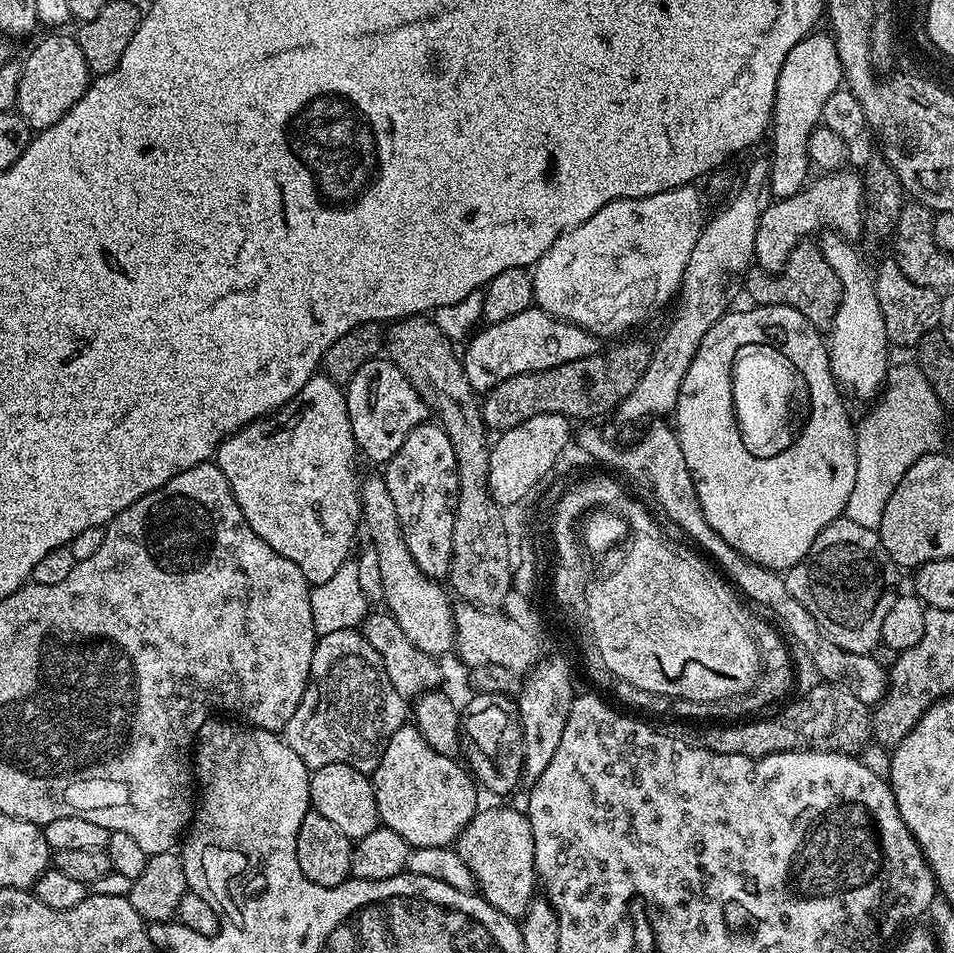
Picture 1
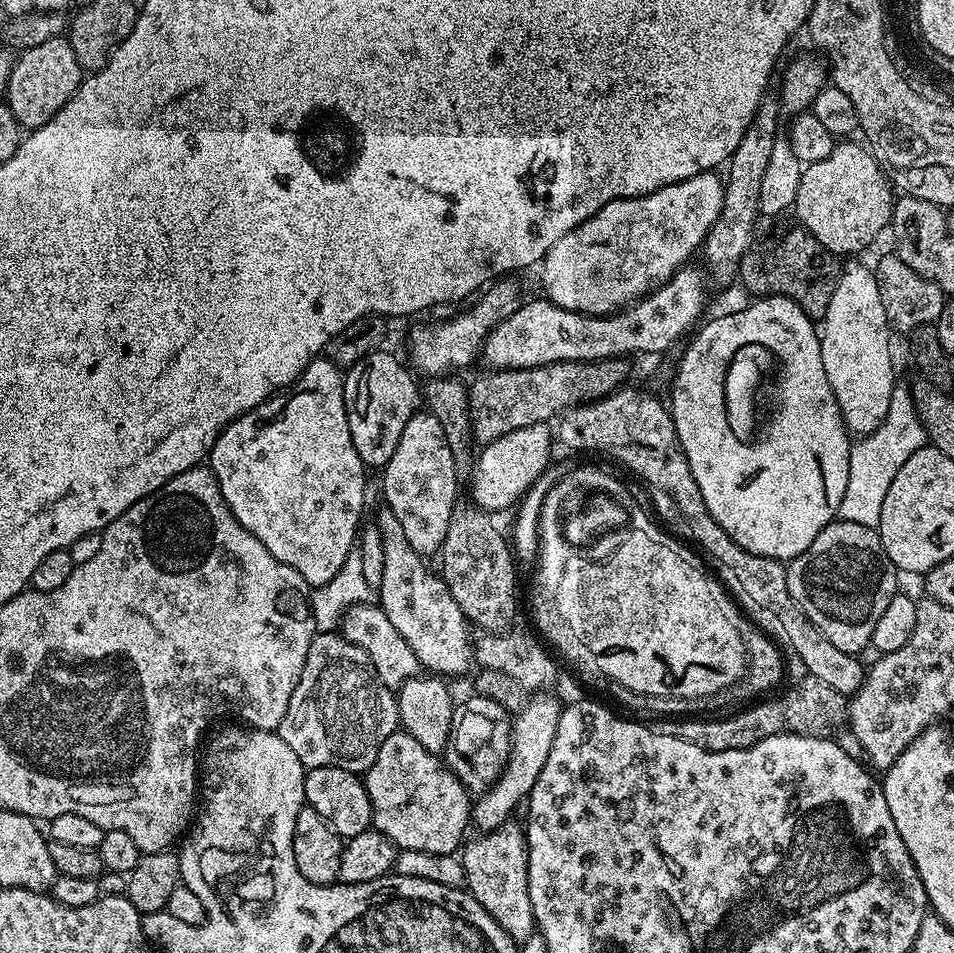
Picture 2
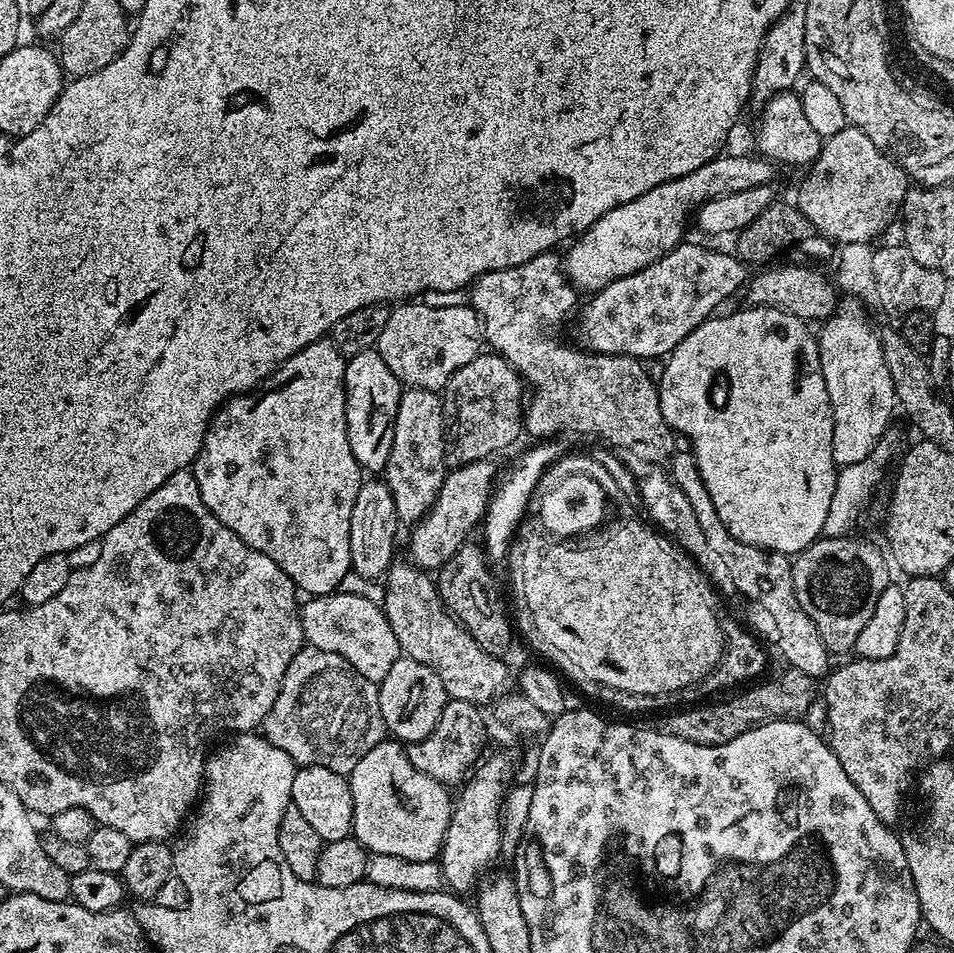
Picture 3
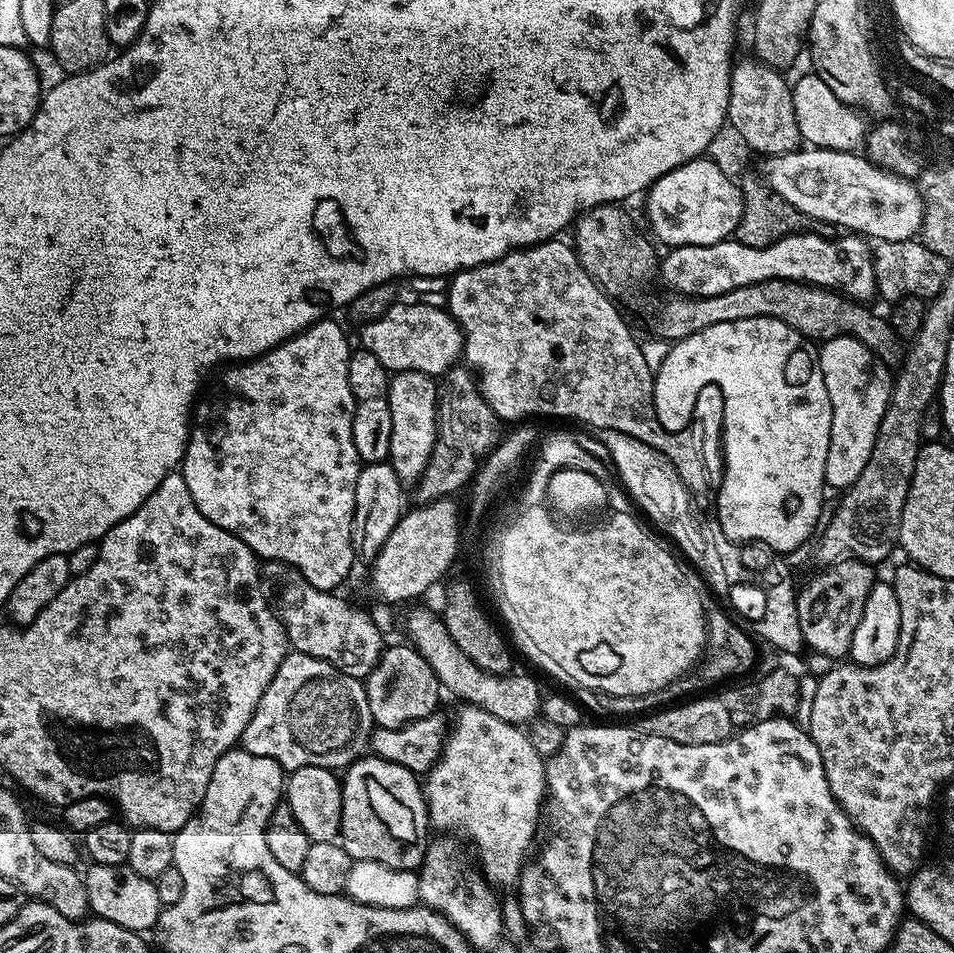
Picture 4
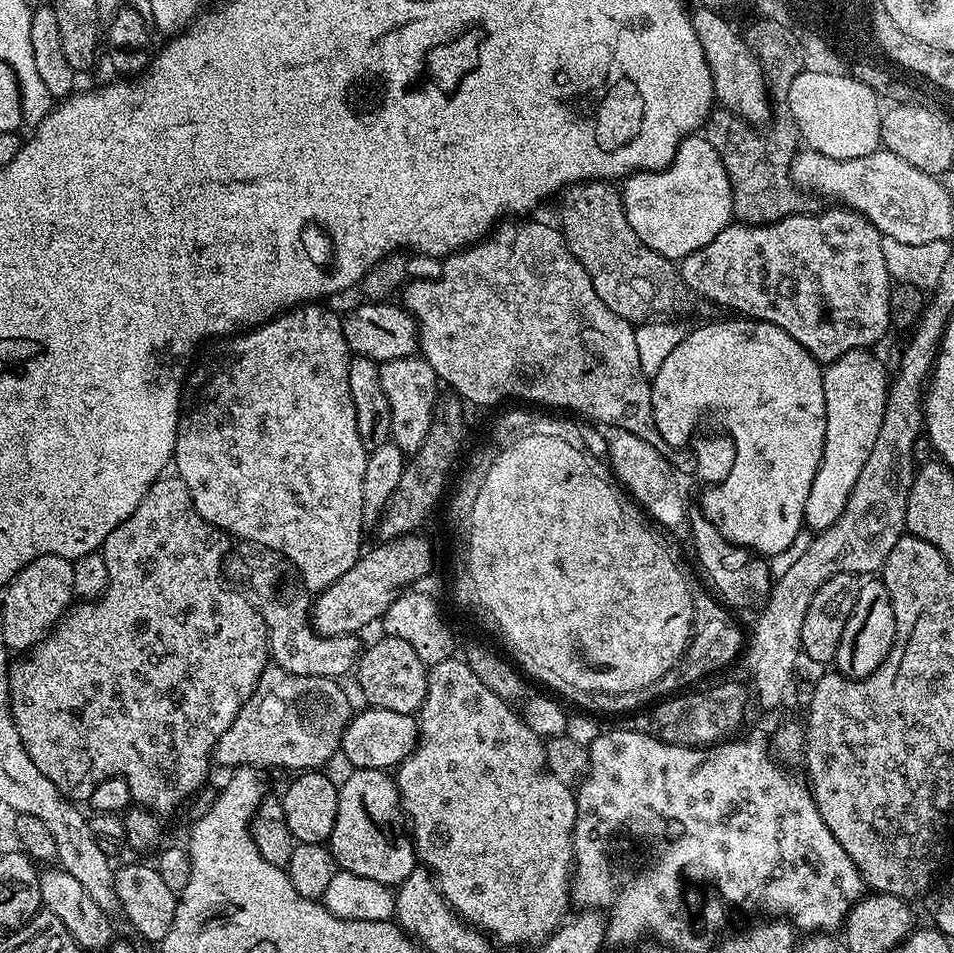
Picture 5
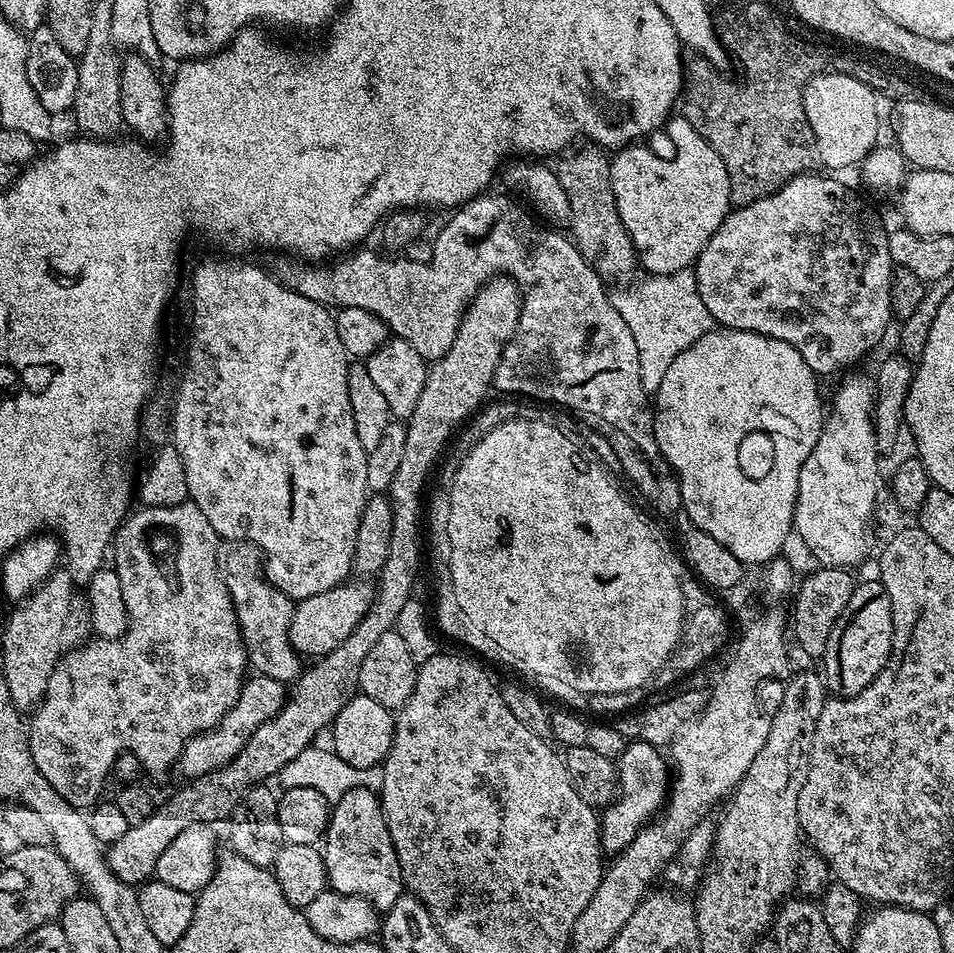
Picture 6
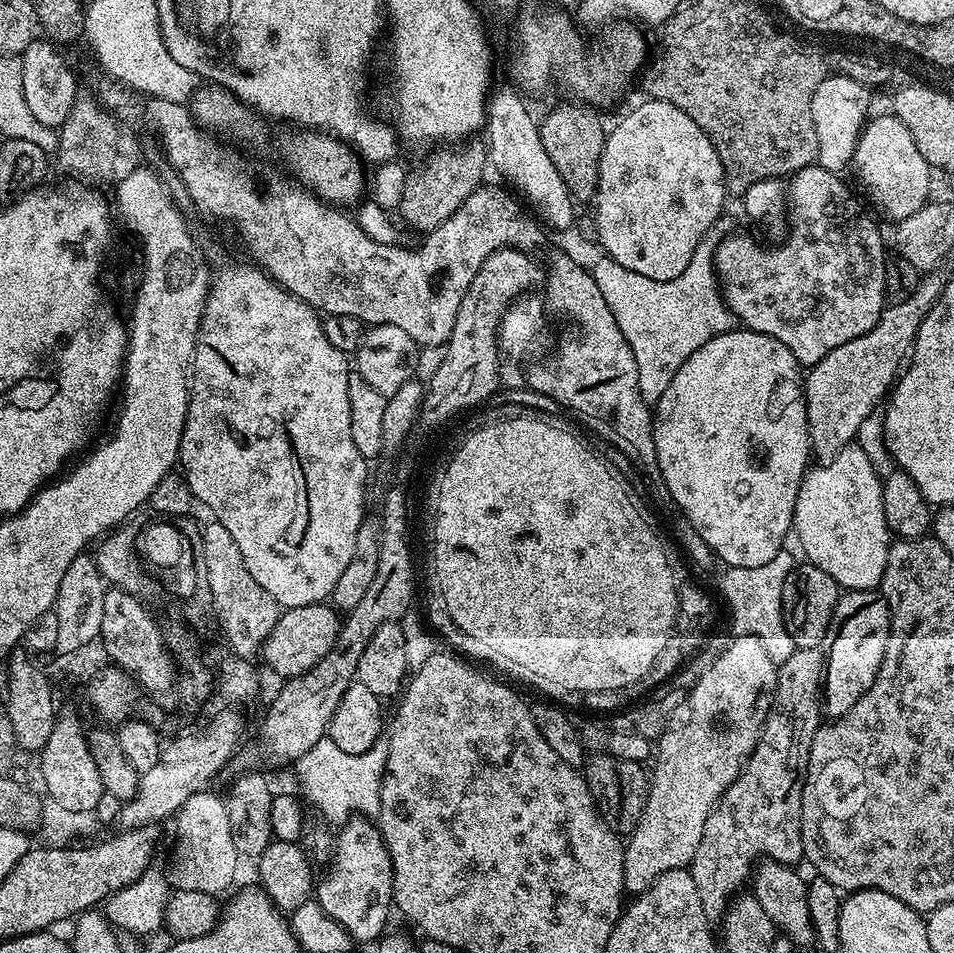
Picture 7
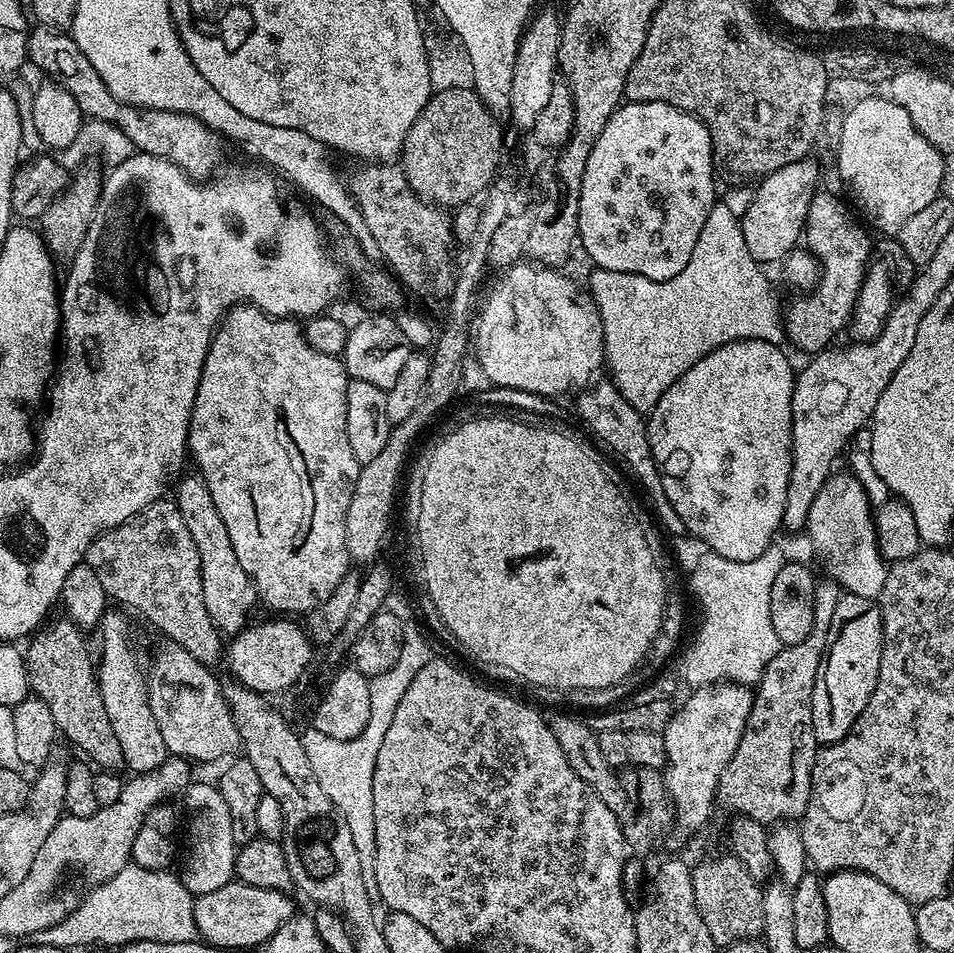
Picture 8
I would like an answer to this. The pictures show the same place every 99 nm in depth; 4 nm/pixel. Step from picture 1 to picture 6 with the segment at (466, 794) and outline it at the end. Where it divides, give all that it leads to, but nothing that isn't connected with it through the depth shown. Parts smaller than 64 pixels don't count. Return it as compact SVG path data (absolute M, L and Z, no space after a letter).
M355 788L335 801L328 817L328 831L324 834L322 851L331 891L366 898L366 902L373 904L381 914L388 913L405 894L398 854L386 826L380 797L373 789Z

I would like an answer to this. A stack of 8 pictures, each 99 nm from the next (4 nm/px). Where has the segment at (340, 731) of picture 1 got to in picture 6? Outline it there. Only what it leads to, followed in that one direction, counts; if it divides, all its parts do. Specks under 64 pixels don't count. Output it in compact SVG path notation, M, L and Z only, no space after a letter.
M252 674L244 681L244 689L240 691L238 702L230 706L230 710L218 722L218 726L211 728L209 732L204 732L200 736L195 736L185 746L178 761L178 772L184 778L210 774L210 770L218 770L226 766L234 759L239 752L246 746L246 742L270 718L274 718L286 703L285 685L279 684L274 678Z

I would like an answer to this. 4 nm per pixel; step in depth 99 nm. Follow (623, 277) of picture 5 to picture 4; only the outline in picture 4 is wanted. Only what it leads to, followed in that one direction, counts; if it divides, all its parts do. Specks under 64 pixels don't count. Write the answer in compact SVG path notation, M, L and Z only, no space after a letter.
M599 204L576 217L576 257L613 301L628 304L629 313L640 315L641 322L652 331L649 333L653 337L675 342L690 338L690 334L698 330L706 330L706 326L718 326L718 322L742 322L742 318L769 316L786 322L813 342L833 340L836 336L857 336L882 363L889 366L903 364L906 348L891 323L871 312L867 303L850 300L831 288L817 288L814 284L800 284L797 280L767 280L713 296L655 292L651 284L658 276L658 255L652 249L653 241L632 225L624 208L627 207L620 204Z

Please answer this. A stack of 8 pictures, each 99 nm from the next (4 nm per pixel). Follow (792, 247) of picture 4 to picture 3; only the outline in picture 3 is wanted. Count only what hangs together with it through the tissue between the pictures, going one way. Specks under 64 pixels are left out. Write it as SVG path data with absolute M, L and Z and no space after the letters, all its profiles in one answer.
M681 242L650 266L610 282L589 299L592 301L585 308L583 305L579 309L576 332L584 339L582 344L587 351L633 356L641 362L649 362L655 356L667 357L682 338L719 309L716 307L723 300L745 287L750 272L739 256L688 243Z

